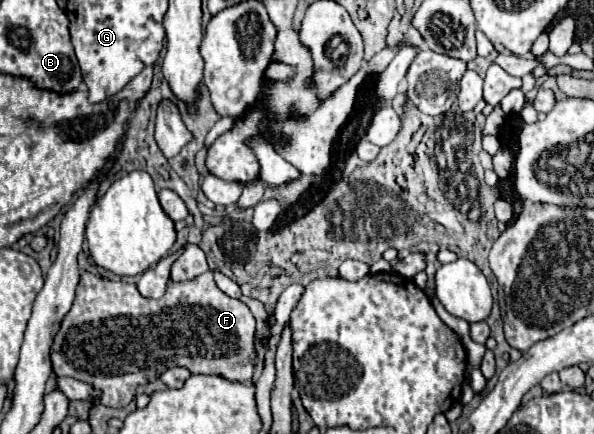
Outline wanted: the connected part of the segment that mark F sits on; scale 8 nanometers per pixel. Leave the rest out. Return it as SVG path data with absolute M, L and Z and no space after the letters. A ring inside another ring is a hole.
M84 271L80 275L80 283L78 283L78 289L76 289L76 299L72 303L72 309L68 311L68 315L62 319L60 323L60 331L56 333L54 337L54 343L52 343L52 349L50 349L50 359L52 359L52 371L60 377L60 375L66 375L66 377L74 377L82 383L88 383L92 385L94 389L98 389L102 395L98 399L98 403L106 405L106 407L126 407L134 395L136 395L136 389L140 385L148 385L152 383L154 379L158 379L166 369L172 369L172 367L186 367L192 375L220 375L228 381L238 381L238 383L250 383L252 381L252 375L254 375L254 357L256 357L256 349L254 349L254 337L256 337L256 321L250 313L250 309L240 301L240 299L232 299L228 297L226 293L222 293L216 283L214 283L214 275L212 271L206 271L202 275L198 275L196 279L192 281L168 281L168 287L166 287L166 293L160 297L160 299L148 299L148 297L142 297L138 287L134 283L122 283L122 281L110 281L110 279L102 279L90 271Z

